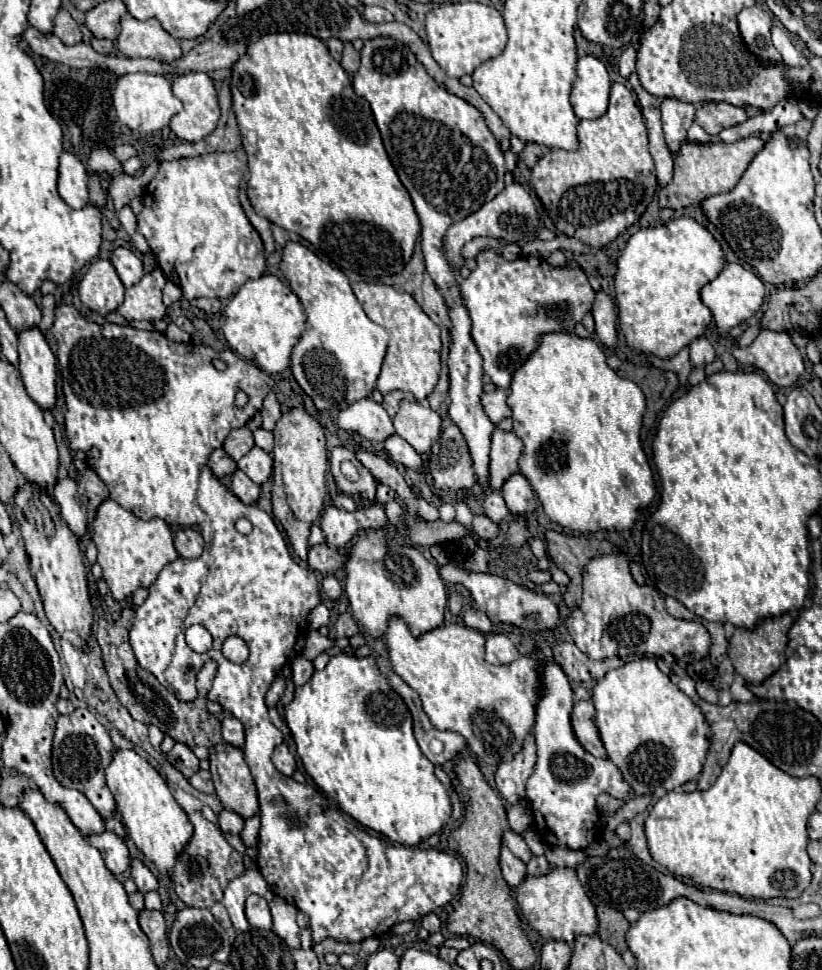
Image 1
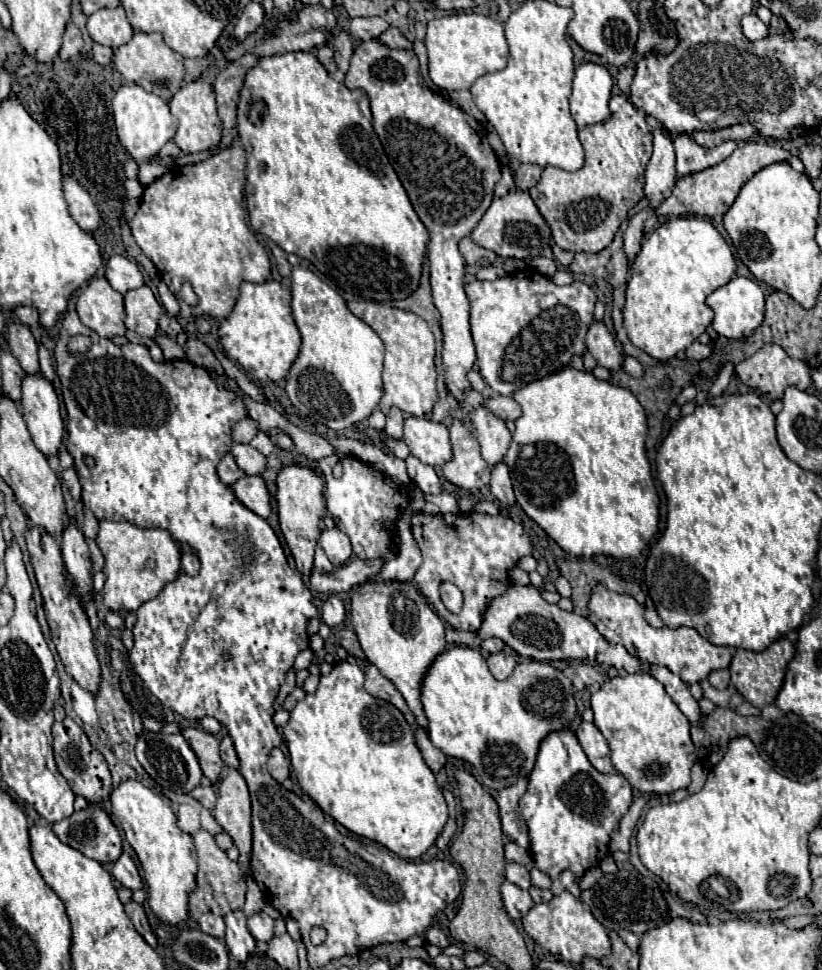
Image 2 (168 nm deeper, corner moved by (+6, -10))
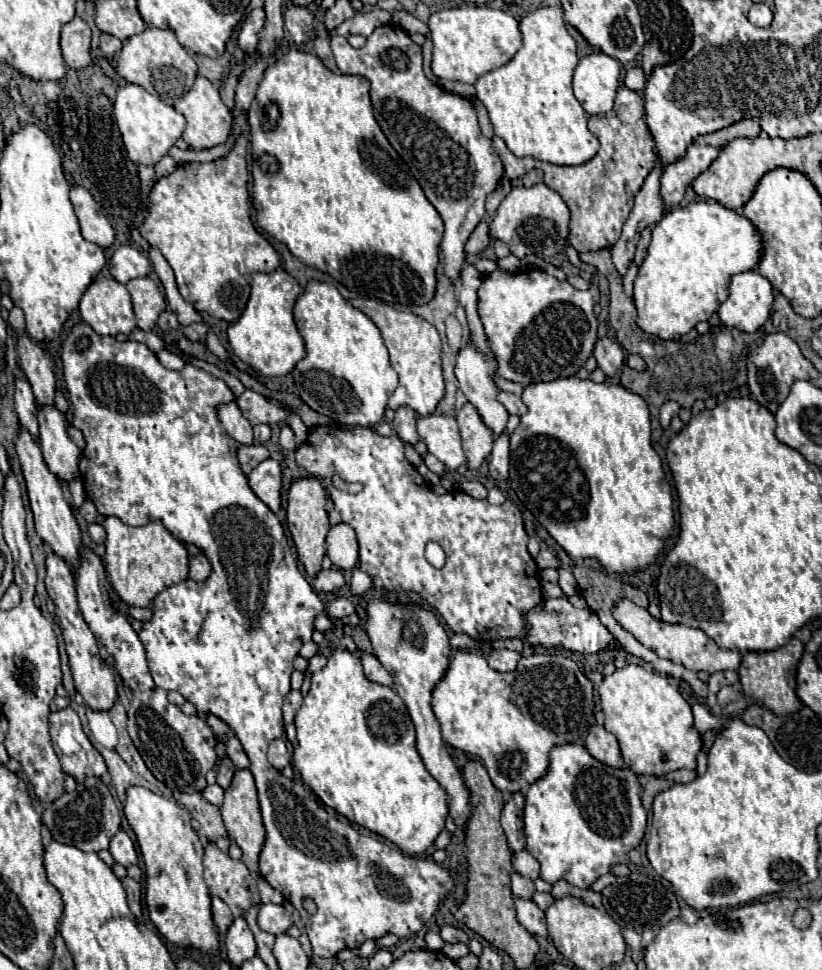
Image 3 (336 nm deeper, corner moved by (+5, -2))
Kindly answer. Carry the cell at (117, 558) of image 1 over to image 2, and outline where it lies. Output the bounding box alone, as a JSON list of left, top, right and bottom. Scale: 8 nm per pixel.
[97,520,181,612]

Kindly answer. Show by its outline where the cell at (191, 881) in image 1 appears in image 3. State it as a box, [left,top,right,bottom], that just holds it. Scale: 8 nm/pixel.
[204,842,260,916]

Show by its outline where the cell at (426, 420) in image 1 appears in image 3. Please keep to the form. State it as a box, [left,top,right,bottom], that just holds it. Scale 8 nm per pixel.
[418,414,466,470]

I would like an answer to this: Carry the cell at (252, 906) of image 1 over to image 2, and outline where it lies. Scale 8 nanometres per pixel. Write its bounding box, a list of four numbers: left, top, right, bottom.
[247,912,273,942]

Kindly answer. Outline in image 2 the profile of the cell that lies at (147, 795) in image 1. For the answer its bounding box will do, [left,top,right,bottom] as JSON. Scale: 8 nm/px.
[111,780,195,924]

